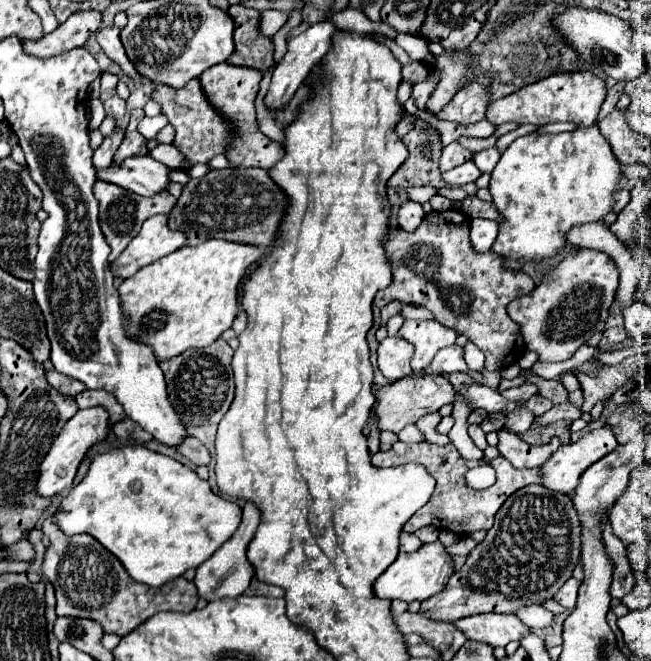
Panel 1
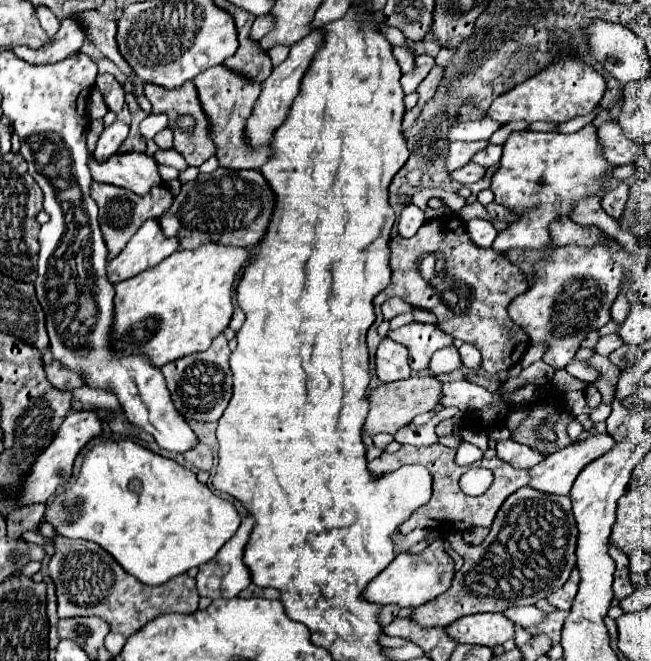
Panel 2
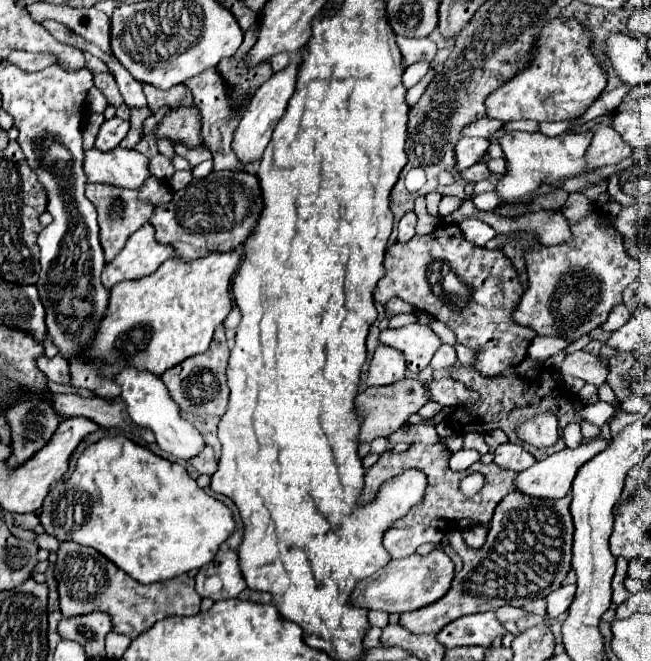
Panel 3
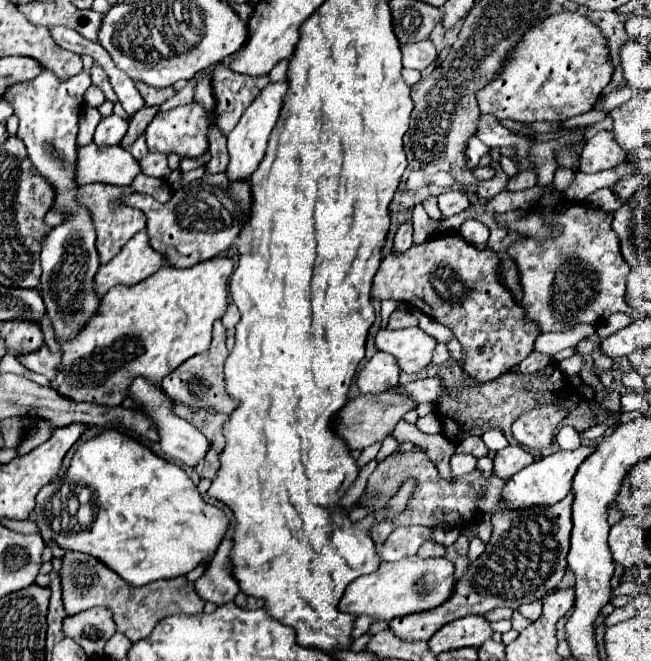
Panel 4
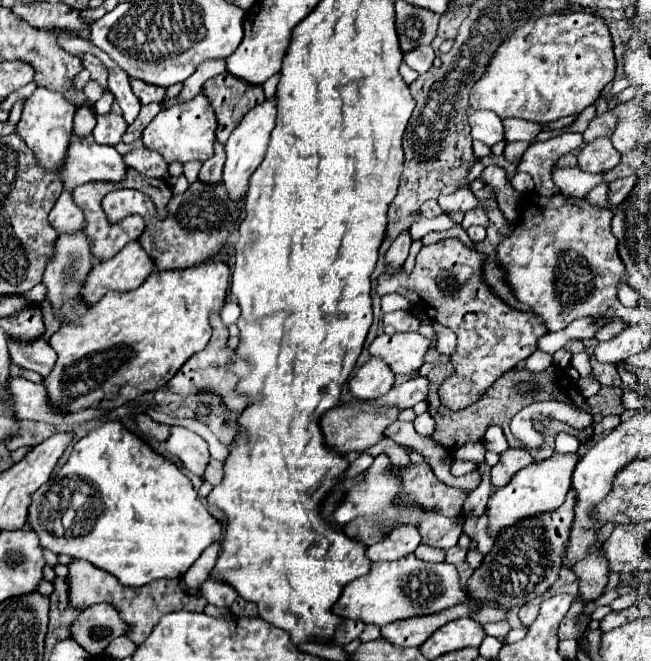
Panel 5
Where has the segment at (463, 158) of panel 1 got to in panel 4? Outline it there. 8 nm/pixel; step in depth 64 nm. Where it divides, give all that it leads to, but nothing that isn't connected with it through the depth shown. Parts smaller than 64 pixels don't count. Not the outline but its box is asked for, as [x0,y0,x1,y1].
[468,136,490,168]

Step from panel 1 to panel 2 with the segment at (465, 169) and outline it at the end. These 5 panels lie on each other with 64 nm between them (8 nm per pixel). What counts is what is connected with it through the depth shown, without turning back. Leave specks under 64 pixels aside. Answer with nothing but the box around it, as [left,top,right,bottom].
[450,162,486,184]

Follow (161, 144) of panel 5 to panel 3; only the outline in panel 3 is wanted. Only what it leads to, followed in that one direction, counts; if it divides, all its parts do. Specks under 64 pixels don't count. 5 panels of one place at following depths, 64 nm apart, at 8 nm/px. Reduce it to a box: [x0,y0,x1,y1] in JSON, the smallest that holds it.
[154,106,202,148]

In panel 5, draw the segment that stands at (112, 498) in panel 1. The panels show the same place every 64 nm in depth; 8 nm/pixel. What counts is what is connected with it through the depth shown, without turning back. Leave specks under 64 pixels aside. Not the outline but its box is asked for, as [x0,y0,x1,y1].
[28,422,222,586]

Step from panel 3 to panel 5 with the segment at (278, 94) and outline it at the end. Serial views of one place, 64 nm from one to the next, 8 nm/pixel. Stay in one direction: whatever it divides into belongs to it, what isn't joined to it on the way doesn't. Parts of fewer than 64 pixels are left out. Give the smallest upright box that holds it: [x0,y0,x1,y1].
[222,98,276,204]

